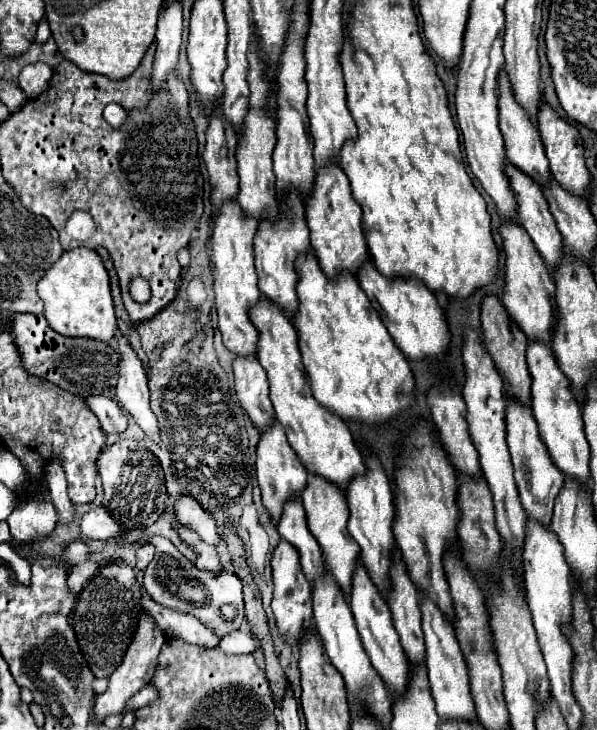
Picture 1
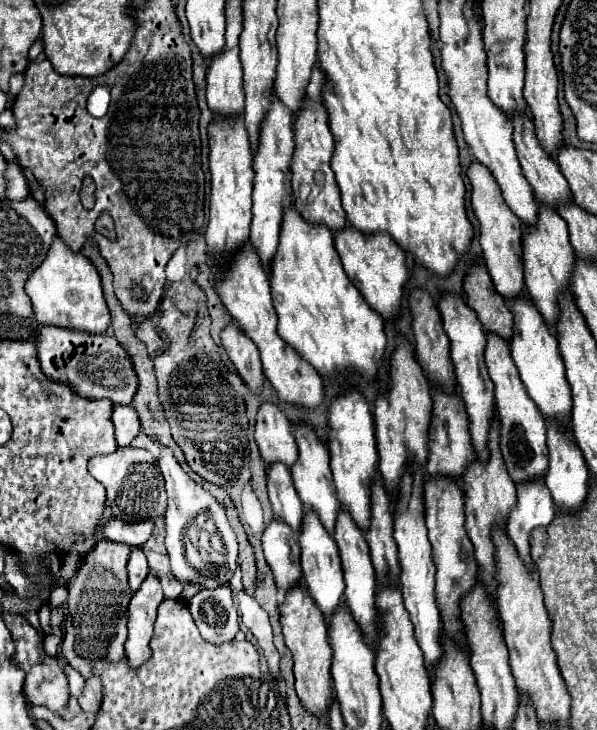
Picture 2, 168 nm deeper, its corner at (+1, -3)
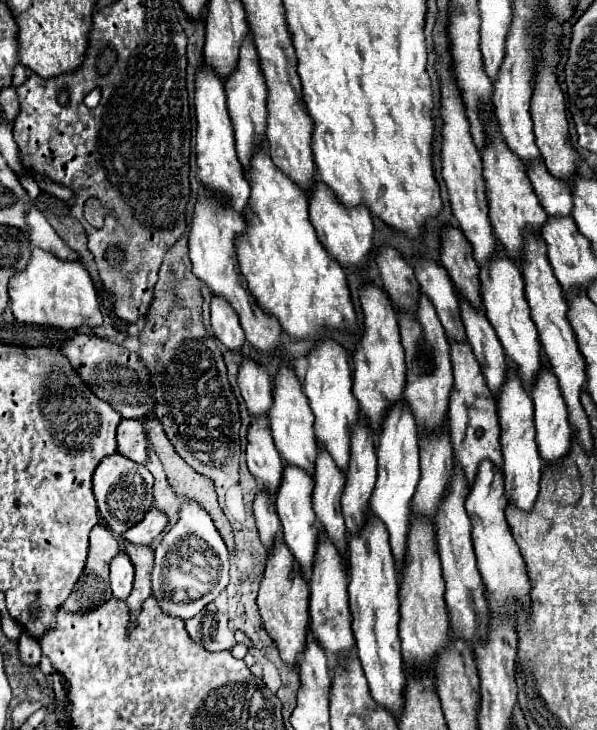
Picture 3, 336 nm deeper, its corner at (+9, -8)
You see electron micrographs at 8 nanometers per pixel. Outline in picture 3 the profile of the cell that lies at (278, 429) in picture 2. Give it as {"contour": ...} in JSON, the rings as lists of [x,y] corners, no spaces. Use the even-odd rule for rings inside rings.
{"contour":[[[251,358],[241,360],[239,374],[237,374],[237,384],[241,390],[241,396],[251,412],[251,416],[261,416],[267,414],[271,408],[271,378],[269,372],[253,362]]]}

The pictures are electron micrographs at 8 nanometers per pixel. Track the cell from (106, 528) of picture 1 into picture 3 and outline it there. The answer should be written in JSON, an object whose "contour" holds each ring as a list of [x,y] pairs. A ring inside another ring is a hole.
{"contour":[[[153,506],[147,512],[147,516],[137,526],[133,526],[131,530],[127,530],[123,536],[129,542],[133,542],[133,544],[151,544],[151,540],[155,540],[165,530],[167,522],[169,522],[167,514],[163,510],[159,510],[159,508]]]}

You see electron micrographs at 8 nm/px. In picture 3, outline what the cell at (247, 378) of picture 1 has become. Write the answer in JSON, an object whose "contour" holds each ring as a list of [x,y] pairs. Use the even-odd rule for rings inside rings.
{"contour":[[[223,298],[211,300],[211,326],[215,336],[231,350],[241,350],[243,346],[243,328],[239,326],[239,318],[235,318],[235,310],[223,302]]]}

